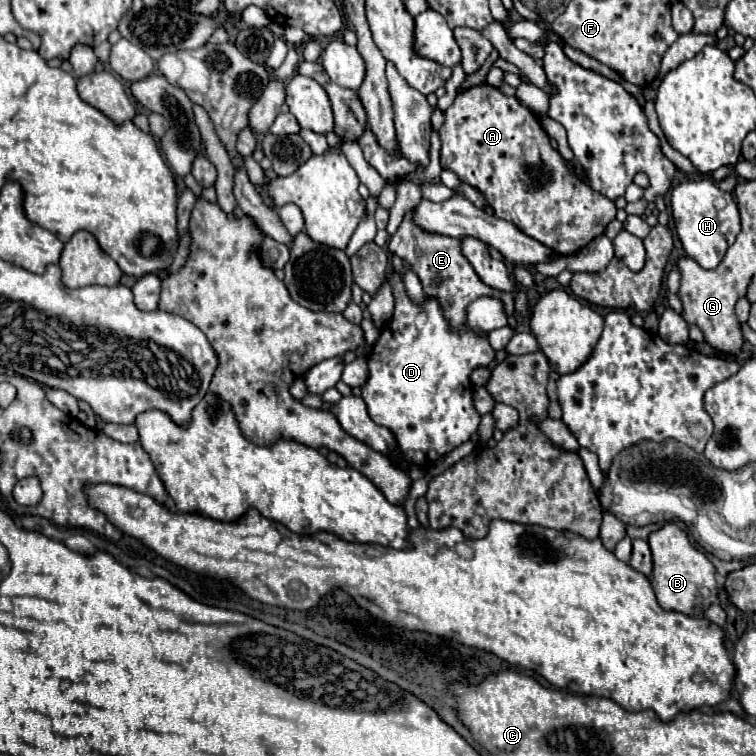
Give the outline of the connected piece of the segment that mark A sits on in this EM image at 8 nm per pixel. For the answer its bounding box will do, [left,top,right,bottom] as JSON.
[438,84,616,256]

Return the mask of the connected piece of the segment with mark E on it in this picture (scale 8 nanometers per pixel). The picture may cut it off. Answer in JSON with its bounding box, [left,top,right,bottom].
[388,210,514,328]

